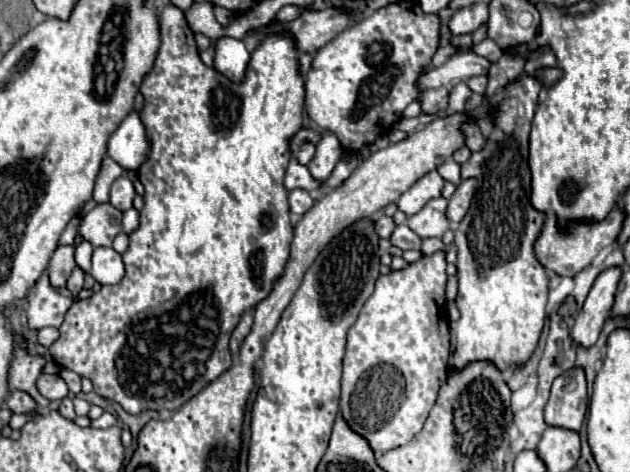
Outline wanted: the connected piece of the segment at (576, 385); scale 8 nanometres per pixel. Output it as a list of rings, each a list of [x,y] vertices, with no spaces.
[[[579,367],[559,375],[553,381],[551,397],[545,405],[545,423],[567,431],[579,431],[587,413],[587,383]]]

